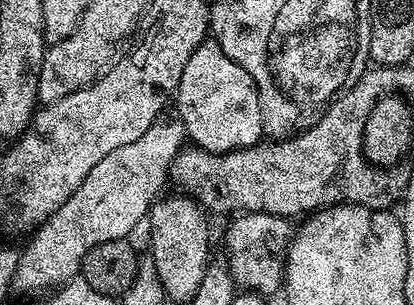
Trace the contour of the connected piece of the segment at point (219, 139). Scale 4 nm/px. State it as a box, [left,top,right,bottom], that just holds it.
[176,38,262,152]

